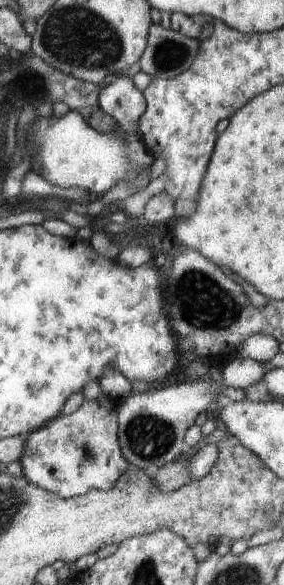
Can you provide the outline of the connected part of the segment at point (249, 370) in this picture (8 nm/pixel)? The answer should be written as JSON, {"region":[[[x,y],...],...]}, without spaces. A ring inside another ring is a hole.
{"region":[[[235,358],[221,369],[223,384],[229,386],[229,388],[239,388],[239,390],[259,383],[266,372],[261,363],[249,358]]]}

